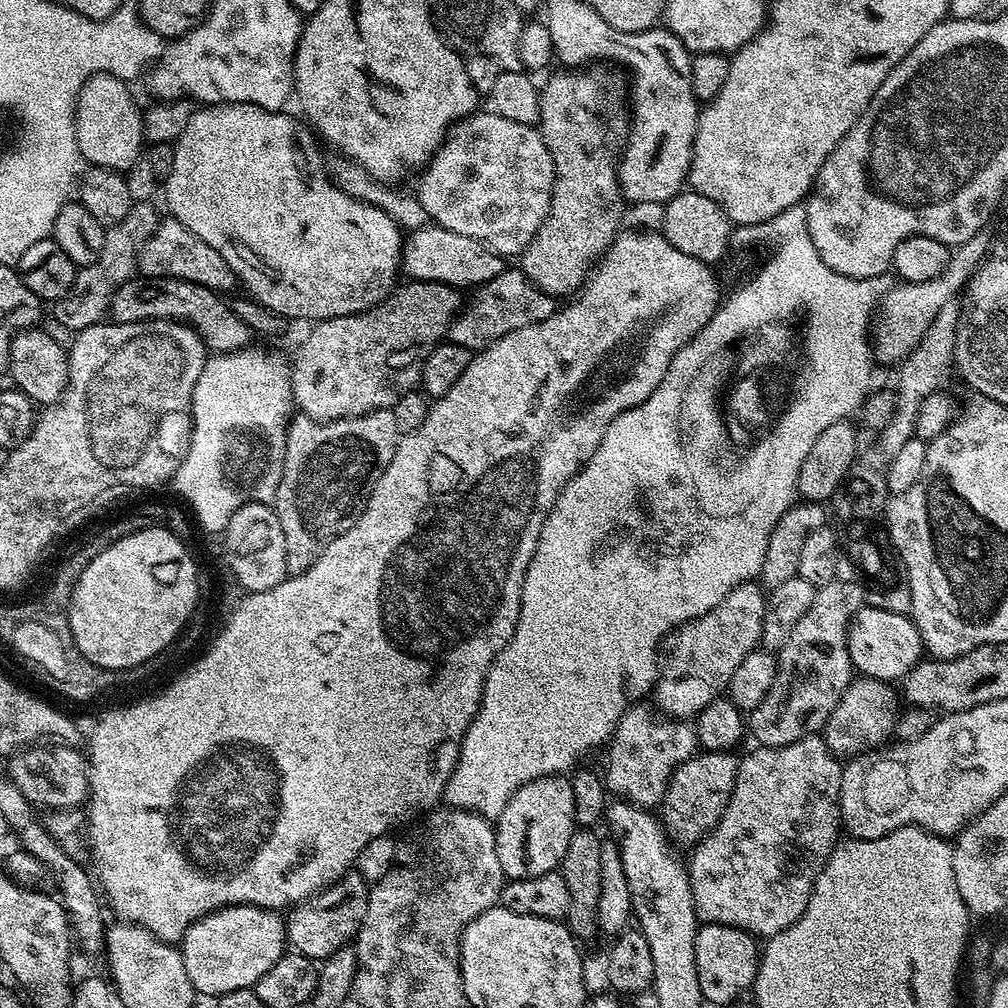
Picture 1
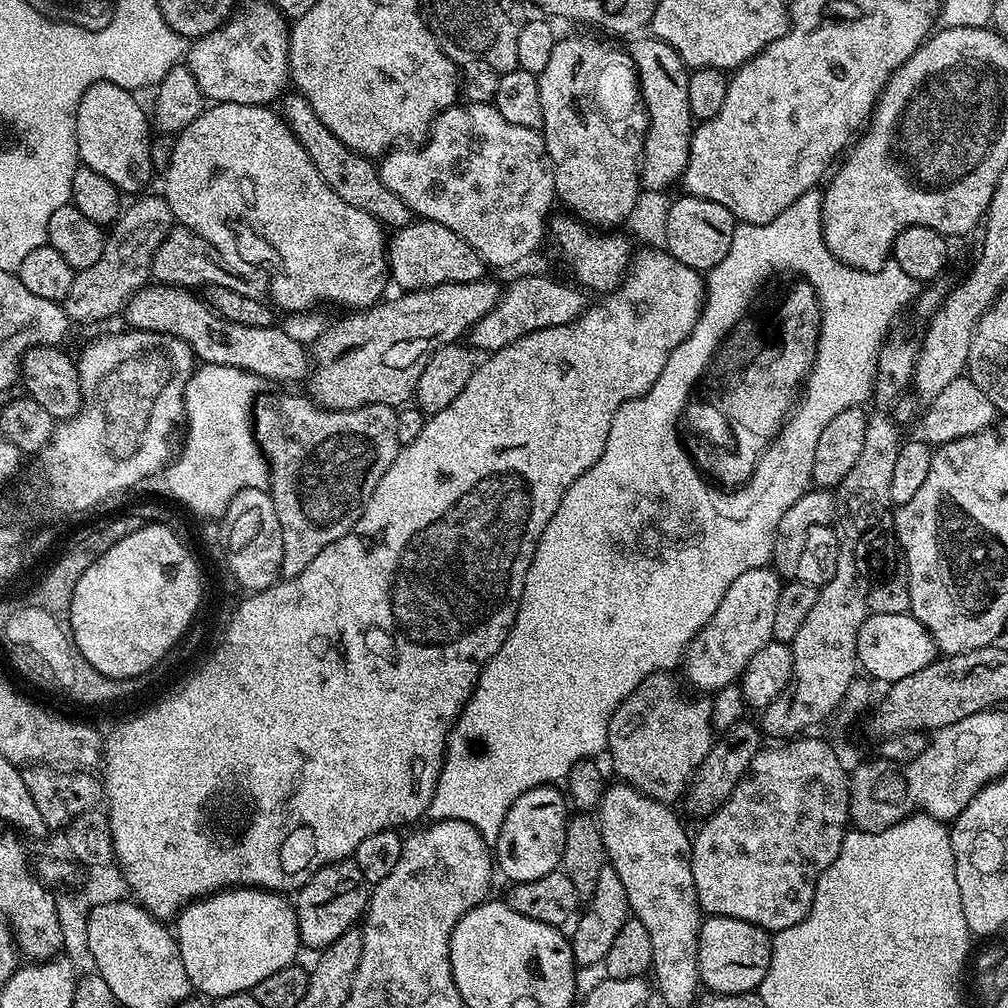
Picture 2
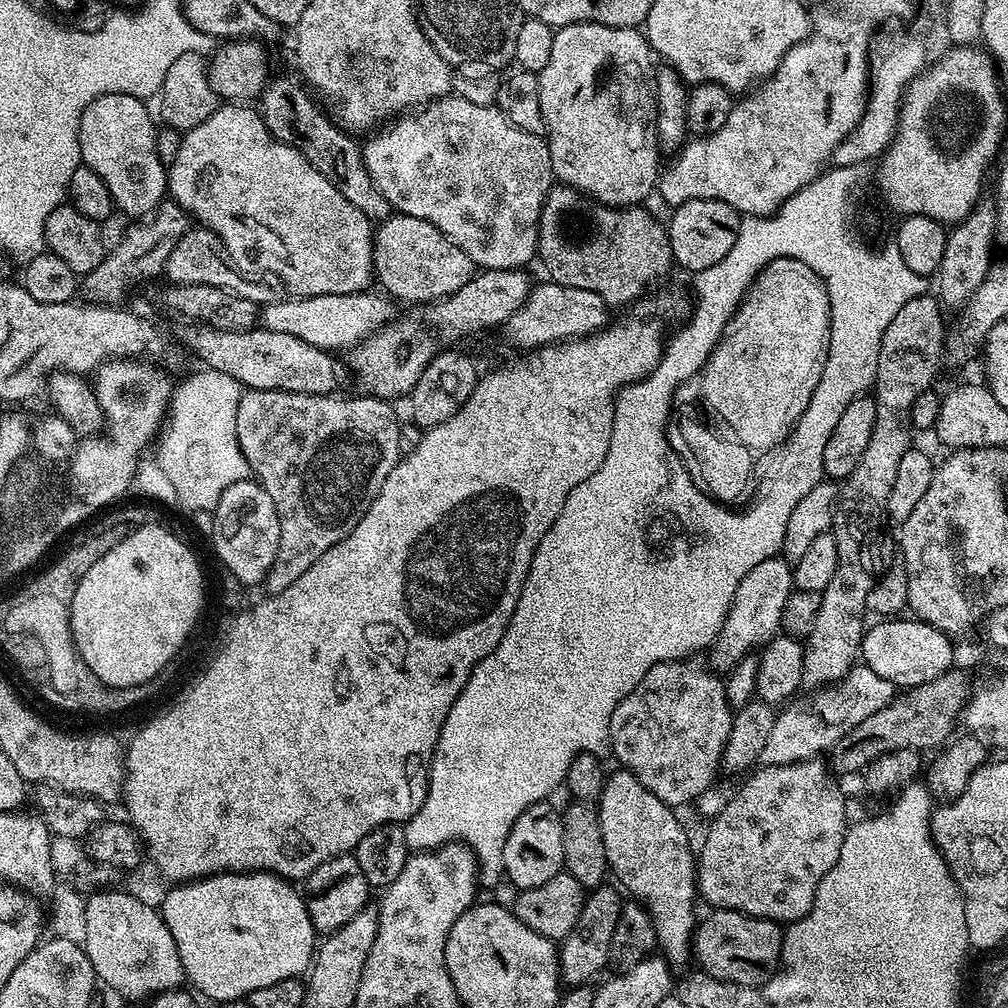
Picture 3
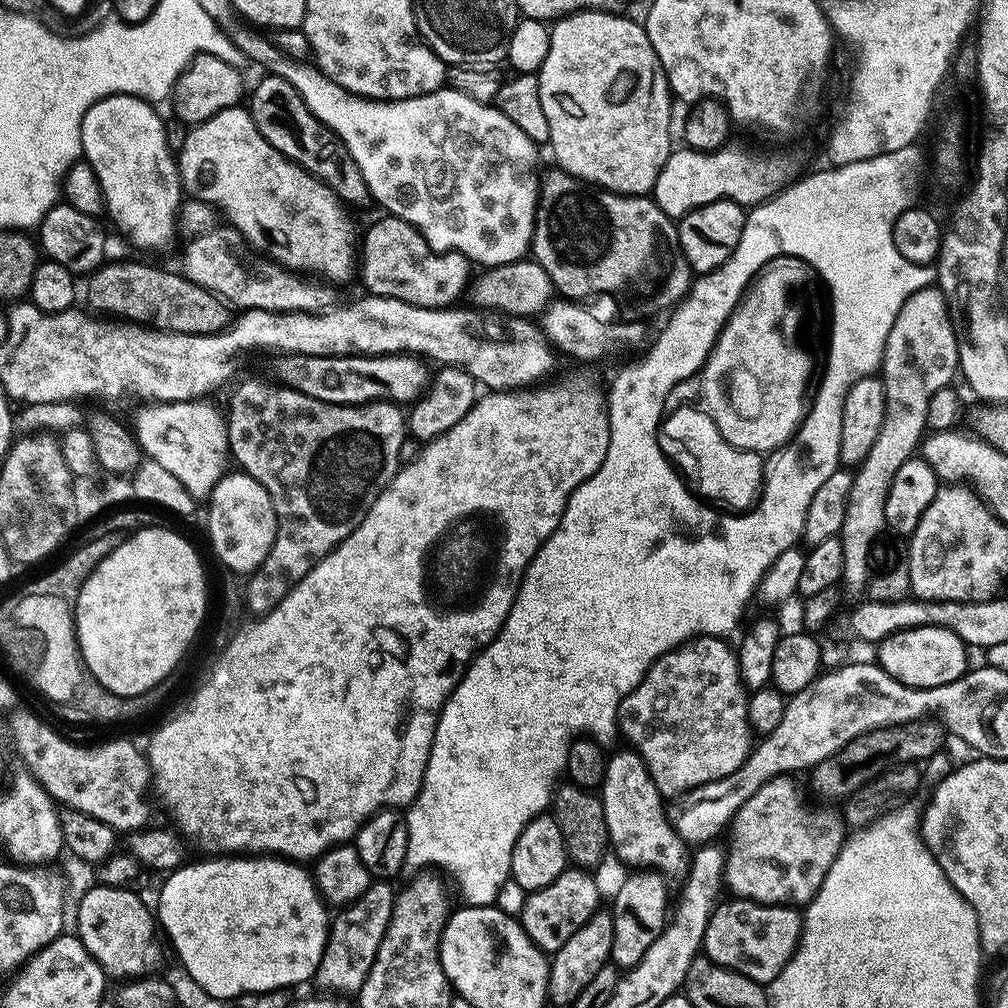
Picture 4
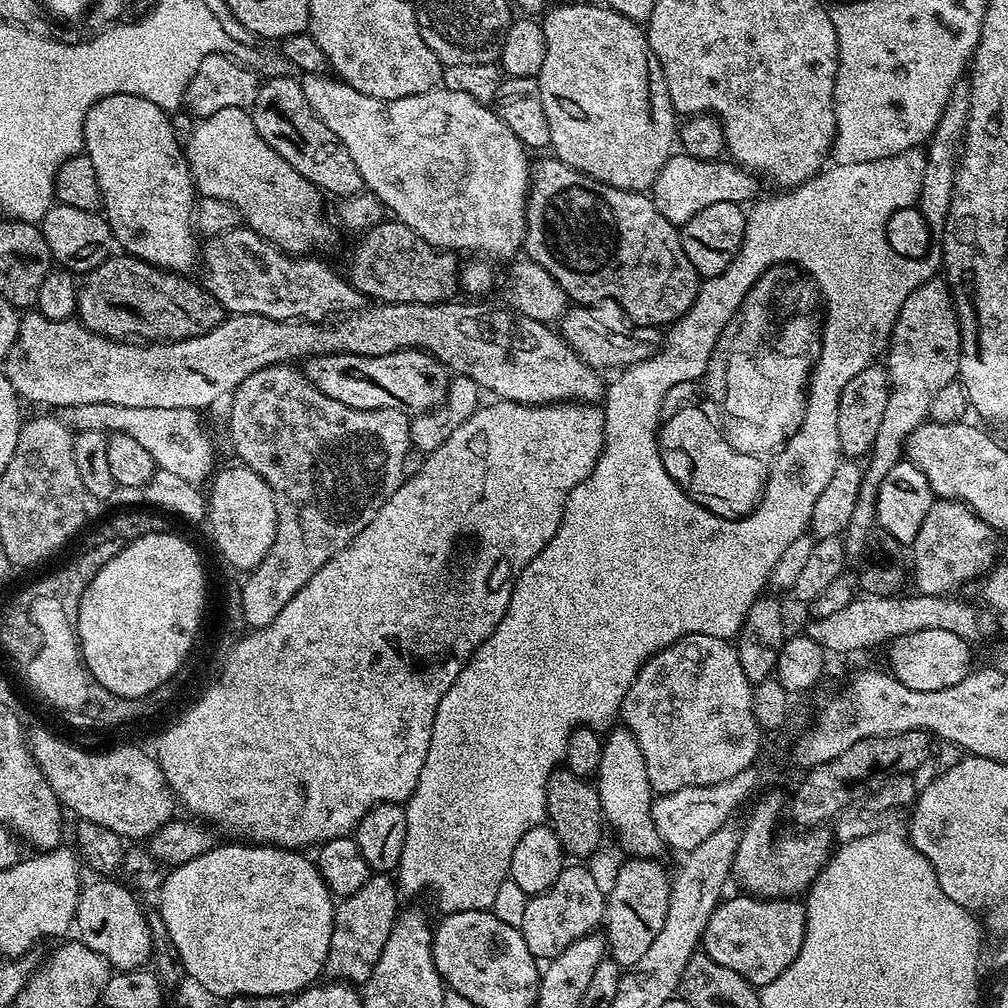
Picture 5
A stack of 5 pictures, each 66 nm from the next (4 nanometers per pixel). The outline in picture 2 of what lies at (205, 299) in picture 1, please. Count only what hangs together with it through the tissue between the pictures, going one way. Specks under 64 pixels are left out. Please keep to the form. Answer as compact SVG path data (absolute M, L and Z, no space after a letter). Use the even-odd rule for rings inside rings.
M145 284L124 305L122 320L132 330L161 332L182 338L191 346L197 361L234 366L254 373L264 382L281 380L284 384L292 384L295 380L303 381L310 372L309 349L303 348L290 333L283 332L279 326L238 326L238 322L230 322L218 315L195 291L180 288L177 284Z

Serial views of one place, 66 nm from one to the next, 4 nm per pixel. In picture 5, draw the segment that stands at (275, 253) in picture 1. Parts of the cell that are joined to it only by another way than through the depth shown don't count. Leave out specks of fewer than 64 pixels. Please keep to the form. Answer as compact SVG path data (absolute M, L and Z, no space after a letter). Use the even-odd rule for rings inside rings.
M249 109L218 110L218 114L203 117L190 134L186 145L186 159L188 173L191 174L195 191L200 196L218 198L222 202L233 204L241 221L281 252L304 258L315 253L312 252L315 248L324 248L331 242L332 224L324 217L325 197L320 189L302 178L302 174L298 174L298 170L294 170L294 166L290 166L290 162L286 162L282 154L278 154L264 141L262 134L258 134L254 126Z

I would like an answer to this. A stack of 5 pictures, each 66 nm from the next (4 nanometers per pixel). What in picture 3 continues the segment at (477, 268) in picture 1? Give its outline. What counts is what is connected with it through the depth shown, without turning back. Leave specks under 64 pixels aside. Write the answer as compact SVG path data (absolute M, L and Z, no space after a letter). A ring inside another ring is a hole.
M397 212L381 221L373 233L372 262L381 289L393 299L409 304L432 303L456 293L476 273L470 256L436 226Z

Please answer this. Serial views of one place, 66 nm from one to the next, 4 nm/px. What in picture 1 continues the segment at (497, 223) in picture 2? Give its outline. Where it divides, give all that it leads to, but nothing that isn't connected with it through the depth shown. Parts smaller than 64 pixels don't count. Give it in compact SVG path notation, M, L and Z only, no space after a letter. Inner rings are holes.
M477 110L471 116L465 116L463 120L456 121L448 130L444 143L440 149L432 153L431 160L424 165L419 173L420 181L414 187L414 195L422 206L426 206L426 214L433 225L440 225L446 230L453 231L456 234L466 235L468 238L476 239L478 242L486 245L490 251L496 252L505 258L519 257L524 251L524 247L538 234L542 222L548 216L550 202L552 201L552 187L556 181L556 167L550 158L550 150L546 150L544 139L540 137L539 131L530 126L522 126L522 122L510 122L510 118L502 118L497 112L491 110Z

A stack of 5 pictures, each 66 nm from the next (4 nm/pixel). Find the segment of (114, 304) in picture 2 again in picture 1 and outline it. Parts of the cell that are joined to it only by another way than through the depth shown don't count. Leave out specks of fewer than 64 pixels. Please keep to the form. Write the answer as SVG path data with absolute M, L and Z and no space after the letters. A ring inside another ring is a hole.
M133 203L126 218L122 218L122 222L111 225L107 229L106 242L102 254L98 254L98 262L80 268L70 290L66 290L66 294L51 305L53 318L62 327L69 328L69 333L72 334L101 323L105 319L113 294L126 281L137 275L140 247L152 237L156 225L160 223L161 219L161 213L156 213L154 205Z

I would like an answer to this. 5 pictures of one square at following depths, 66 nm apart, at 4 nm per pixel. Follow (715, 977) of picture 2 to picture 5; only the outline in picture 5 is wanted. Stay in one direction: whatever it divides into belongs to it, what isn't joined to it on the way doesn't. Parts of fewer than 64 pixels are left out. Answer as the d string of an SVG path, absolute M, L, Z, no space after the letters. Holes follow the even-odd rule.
M751 894L739 895L733 900L721 899L716 905L702 937L702 948L714 962L734 970L736 974L755 986L763 986L774 982L774 978L778 978L778 974L782 974L782 970L786 970L792 965L794 958L798 958L798 950L802 950L802 942L806 934L808 909L796 898L765 900Z

